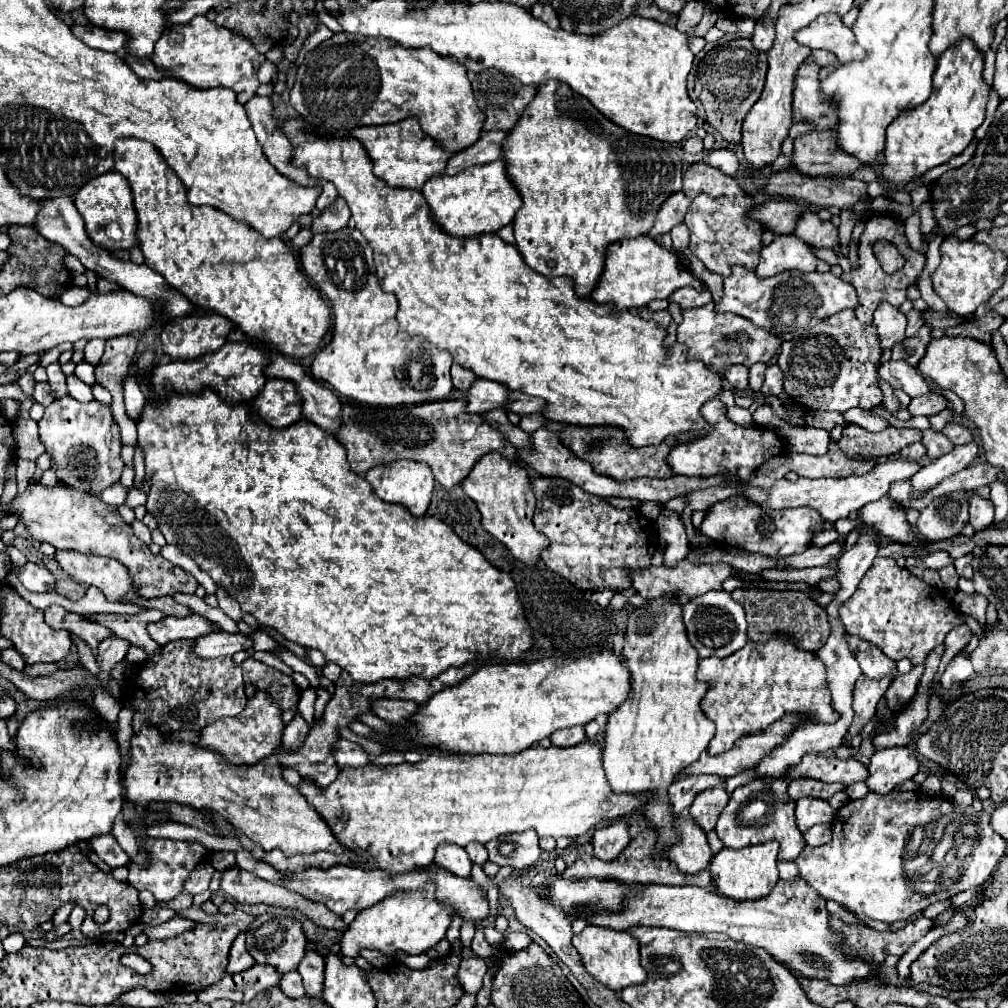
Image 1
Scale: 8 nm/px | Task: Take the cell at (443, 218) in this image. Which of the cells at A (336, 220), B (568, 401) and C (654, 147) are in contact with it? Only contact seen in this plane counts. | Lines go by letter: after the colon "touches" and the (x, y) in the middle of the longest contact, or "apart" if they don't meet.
A: apart
B: touches (445, 231)
C: touches (513, 187)

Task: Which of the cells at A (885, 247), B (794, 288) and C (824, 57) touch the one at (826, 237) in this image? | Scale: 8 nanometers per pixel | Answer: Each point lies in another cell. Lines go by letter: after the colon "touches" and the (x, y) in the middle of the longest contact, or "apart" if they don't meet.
A: apart
B: apart
C: apart

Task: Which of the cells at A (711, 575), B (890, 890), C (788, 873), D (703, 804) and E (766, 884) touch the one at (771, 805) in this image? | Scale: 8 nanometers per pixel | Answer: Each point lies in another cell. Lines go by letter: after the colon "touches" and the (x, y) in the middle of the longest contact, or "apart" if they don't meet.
A: apart
B: touches (799, 852)
C: touches (786, 860)
D: touches (721, 812)
E: touches (756, 845)

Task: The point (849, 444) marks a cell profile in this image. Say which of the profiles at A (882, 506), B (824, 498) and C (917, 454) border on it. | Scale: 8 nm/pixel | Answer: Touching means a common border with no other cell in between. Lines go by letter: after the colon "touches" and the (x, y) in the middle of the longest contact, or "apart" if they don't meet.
A: apart
B: touches (887, 457)
C: touches (908, 445)

